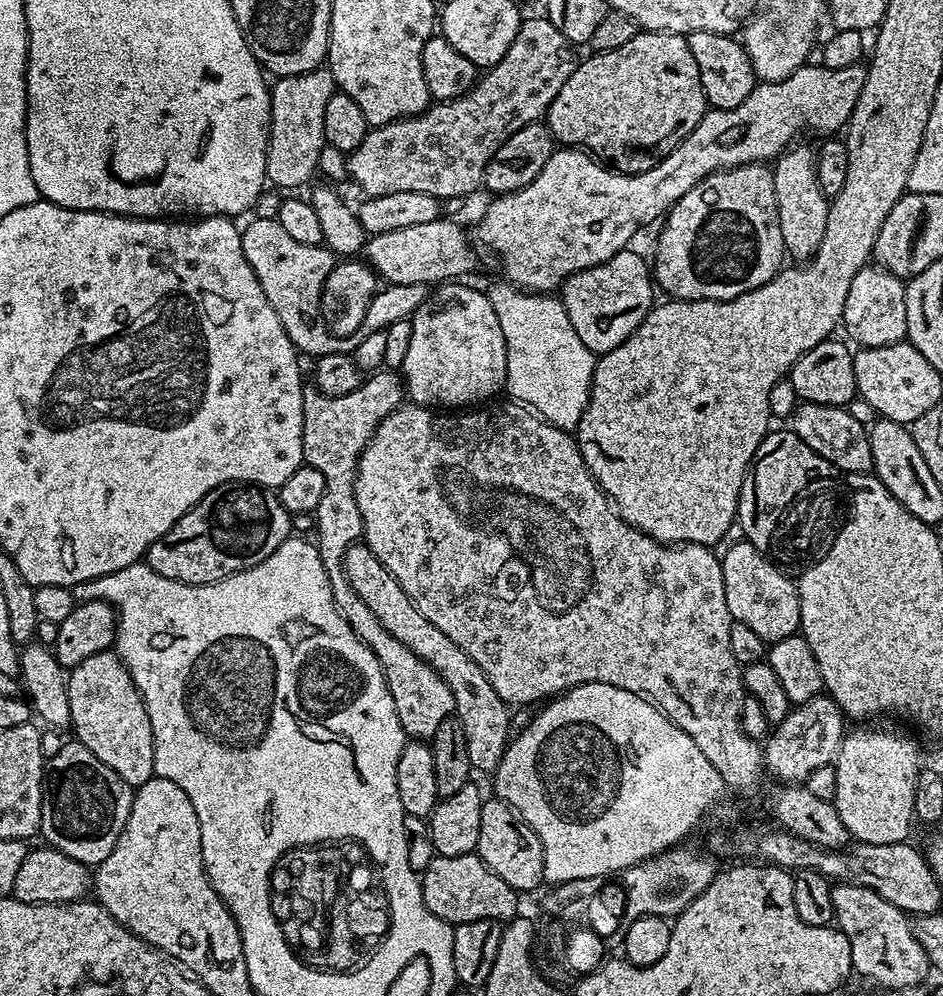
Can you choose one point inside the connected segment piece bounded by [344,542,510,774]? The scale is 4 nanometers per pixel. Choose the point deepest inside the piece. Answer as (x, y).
(484, 716)

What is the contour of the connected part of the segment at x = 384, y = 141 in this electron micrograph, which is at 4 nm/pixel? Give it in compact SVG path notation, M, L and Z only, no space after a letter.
M547 15L532 16L521 19L520 29L514 38L514 42L510 42L510 50L506 50L506 54L502 58L502 62L498 62L492 68L487 69L477 79L476 85L473 86L471 92L464 96L456 96L453 100L442 100L433 103L425 112L418 113L417 116L408 116L404 120L395 120L389 124L384 124L380 128L372 128L366 134L366 138L362 142L362 146L358 146L347 157L348 176L358 187L364 191L365 197L371 198L381 196L382 194L398 194L399 192L409 192L410 190L418 190L422 194L430 194L437 198L465 198L477 187L478 189L484 183L484 167L490 162L490 158L494 158L494 154L498 154L498 150L502 146L502 142L506 142L506 138L510 138L510 134L518 134L518 130L522 130L522 126L527 124L535 124L547 113L549 106L554 102L554 98L558 98L558 90L562 90L562 86L566 86L566 82L570 78L570 74L576 69L578 56L575 56L573 45L569 44L568 39L560 33L558 26L554 26L554 22L550 22Z

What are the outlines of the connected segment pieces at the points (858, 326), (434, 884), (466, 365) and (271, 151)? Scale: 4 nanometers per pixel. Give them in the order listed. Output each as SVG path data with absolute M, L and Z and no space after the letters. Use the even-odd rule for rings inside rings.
M879 266L858 270L858 274L854 274L854 282L850 282L850 291L846 294L842 328L843 331L848 331L847 339L860 348L901 343L908 335L905 281Z
M436 856L420 876L424 904L438 918L453 926L479 920L507 922L521 911L521 897L494 870L482 863L480 857Z
M445 282L439 287L435 289L431 294L428 295L427 298L424 299L424 304L422 306L418 306L418 310L412 313L410 319L412 321L412 329L410 330L410 350L406 350L406 362L404 363L404 367L402 369L403 379L406 381L406 396L409 401L413 404L420 404L424 408L431 408L433 410L464 410L469 406L480 406L483 400L491 401L493 398L491 396L496 396L499 392L503 393L506 388L506 338L502 338L502 326L498 326L498 314L494 314L494 306L490 306L490 302L488 301L487 295L483 291L479 292L476 288L471 288L470 285L464 284L468 282Z
M321 66L306 74L281 76L275 83L270 88L272 125L266 150L266 180L269 185L277 184L280 188L300 188L318 172L318 158L325 146L326 102L330 102L338 90L336 79L327 67Z

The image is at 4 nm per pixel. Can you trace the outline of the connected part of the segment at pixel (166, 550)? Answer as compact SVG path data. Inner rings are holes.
M223 484L210 490L210 494L202 497L190 511L178 518L178 522L174 522L172 529L162 539L150 545L146 562L154 571L162 574L162 578L183 584L213 584L230 574L245 572L247 568L258 566L258 562L270 558L270 554L282 546L292 531L292 516L282 506L275 491L258 484Z

